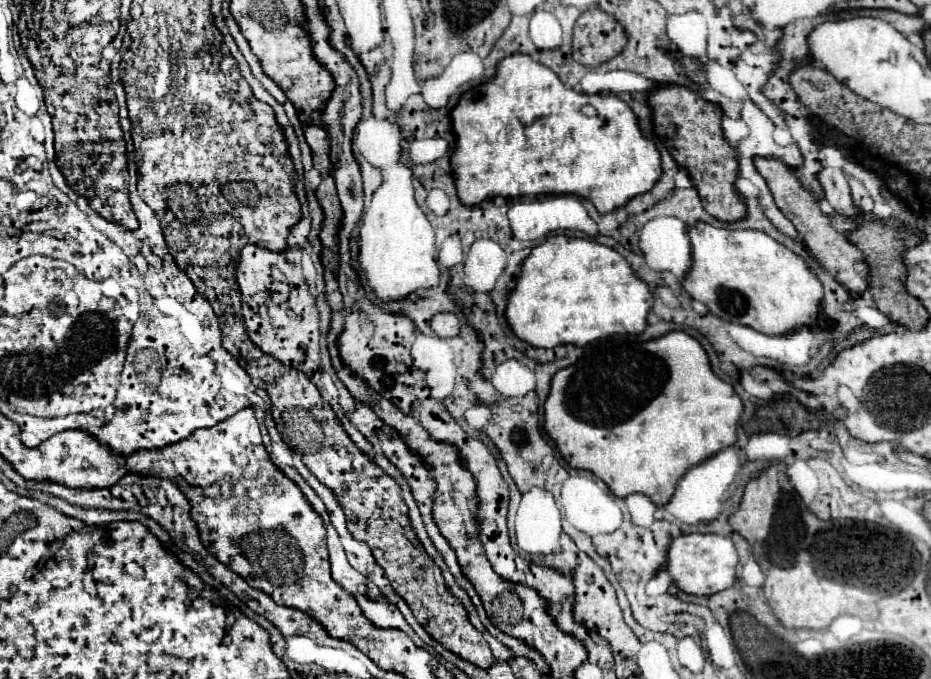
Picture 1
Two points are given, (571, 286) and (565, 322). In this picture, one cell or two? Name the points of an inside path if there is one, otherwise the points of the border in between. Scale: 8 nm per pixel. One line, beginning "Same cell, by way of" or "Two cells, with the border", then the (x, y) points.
Same cell, by way of (568, 304)

